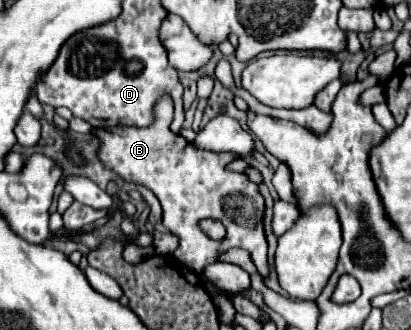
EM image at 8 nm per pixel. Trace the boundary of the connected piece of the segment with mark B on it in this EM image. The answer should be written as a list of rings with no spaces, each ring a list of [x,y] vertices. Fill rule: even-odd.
[[[161,96],[161,100],[157,100],[157,104],[153,106],[153,124],[147,128],[137,128],[137,126],[115,126],[115,128],[97,128],[91,130],[93,136],[99,140],[99,160],[103,162],[103,166],[107,170],[117,172],[125,182],[133,182],[139,186],[149,188],[161,202],[161,208],[165,210],[163,214],[163,226],[179,236],[179,246],[175,250],[175,258],[181,260],[189,270],[193,272],[201,272],[201,268],[205,268],[207,264],[213,264],[219,260],[219,254],[227,252],[229,248],[243,248],[251,252],[253,264],[257,266],[257,270],[261,272],[261,276],[267,276],[267,240],[263,234],[263,198],[259,194],[259,188],[249,182],[249,178],[245,174],[239,172],[229,172],[225,170],[225,164],[238,158],[233,152],[214,153],[207,150],[199,150],[193,144],[185,142],[183,136],[171,134],[169,130],[169,118],[173,118],[173,100],[171,96]],[[201,218],[217,218],[225,224],[227,228],[227,236],[221,242],[215,242],[211,238],[207,238],[197,222]]]

